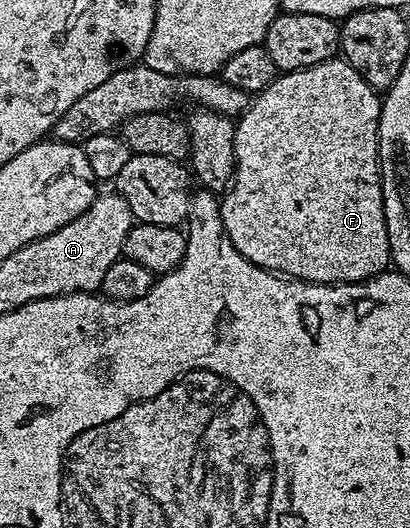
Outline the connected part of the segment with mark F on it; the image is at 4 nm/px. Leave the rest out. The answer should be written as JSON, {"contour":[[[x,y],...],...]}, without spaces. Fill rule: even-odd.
{"contour":[[[344,58],[325,60],[311,68],[283,72],[263,92],[247,103],[246,111],[237,117],[234,126],[234,182],[220,200],[222,221],[232,246],[256,266],[287,278],[307,280],[309,284],[355,284],[371,280],[391,267],[390,239],[382,201],[382,173],[378,159],[378,119],[382,101],[379,93]]]}

